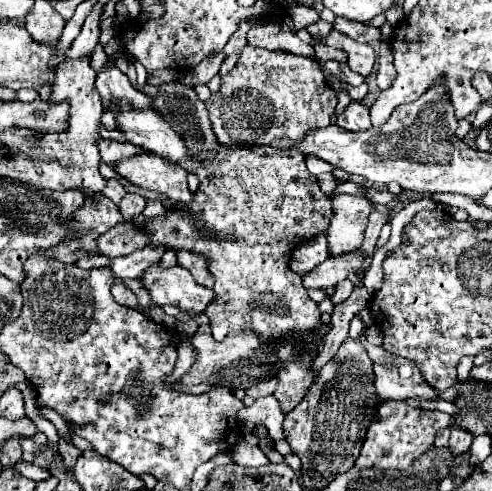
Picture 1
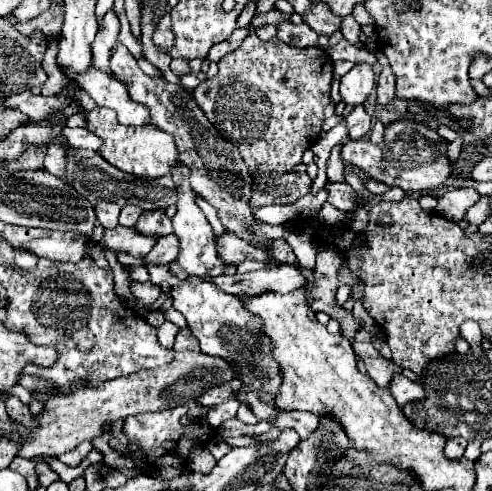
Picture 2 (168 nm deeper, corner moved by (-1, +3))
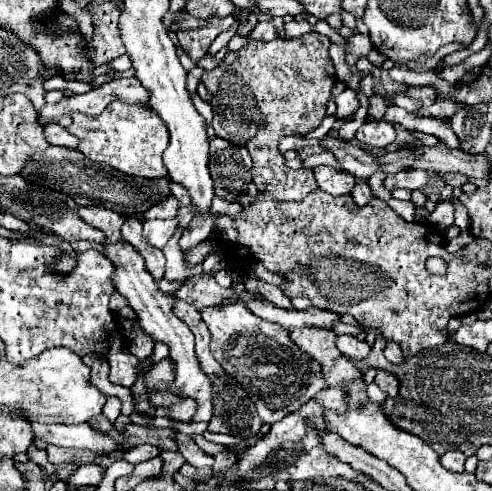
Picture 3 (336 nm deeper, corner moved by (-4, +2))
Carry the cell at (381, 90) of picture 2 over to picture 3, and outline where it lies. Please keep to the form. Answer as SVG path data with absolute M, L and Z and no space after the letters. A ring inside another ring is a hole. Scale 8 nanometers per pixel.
M371 96L369 102L371 102L371 106L369 106L369 116L371 116L373 120L381 120L383 114L387 112L387 100L385 100L383 96Z

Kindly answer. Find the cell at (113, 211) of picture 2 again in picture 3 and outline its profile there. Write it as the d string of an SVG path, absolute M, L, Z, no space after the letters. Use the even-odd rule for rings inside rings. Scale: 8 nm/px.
M101 206L79 208L79 216L83 220L87 220L87 224L105 232L105 236L107 236L105 252L117 268L117 272L113 274L113 284L115 284L117 292L121 292L125 296L127 304L135 310L143 332L149 334L153 338L153 342L165 342L171 346L169 358L173 358L173 362L175 362L175 380L171 384L157 384L157 390L173 390L173 392L179 392L183 398L195 398L199 402L199 408L197 408L193 420L195 422L209 422L213 418L213 388L211 388L211 382L207 380L207 376L201 372L199 362L195 358L191 330L179 318L173 316L173 310L171 310L173 300L155 286L153 276L147 276L147 270L143 268L143 258L131 248L131 244L127 244L123 240L121 226L123 226L125 216L121 216L113 210L101 208Z

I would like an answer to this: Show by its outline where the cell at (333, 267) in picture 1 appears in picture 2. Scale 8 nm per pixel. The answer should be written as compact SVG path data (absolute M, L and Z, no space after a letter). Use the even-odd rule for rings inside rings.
M280 265L272 269L258 269L244 275L218 275L218 277L188 277L190 283L210 281L224 293L232 293L236 297L244 295L258 295L264 291L274 293L288 293L296 291L298 285L306 281L306 277L294 265Z

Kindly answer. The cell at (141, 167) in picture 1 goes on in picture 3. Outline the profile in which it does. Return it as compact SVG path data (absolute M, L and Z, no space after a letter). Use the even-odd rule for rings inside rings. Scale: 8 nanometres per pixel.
M111 102L99 116L73 114L73 124L69 132L75 134L81 144L79 150L95 162L105 162L115 170L121 170L129 176L143 178L163 178L167 176L167 166L163 164L163 152L167 148L167 126L155 112L141 108L137 104Z

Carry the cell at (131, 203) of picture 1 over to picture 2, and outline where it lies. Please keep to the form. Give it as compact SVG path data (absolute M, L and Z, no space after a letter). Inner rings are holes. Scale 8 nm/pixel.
M126 205L126 207L122 207L122 211L120 211L120 225L132 227L132 225L138 221L140 215L142 215L142 209L140 209L138 205Z

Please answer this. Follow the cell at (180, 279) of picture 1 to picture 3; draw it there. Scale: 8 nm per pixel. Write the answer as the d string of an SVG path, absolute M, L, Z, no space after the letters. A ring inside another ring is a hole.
M243 302L229 306L207 306L199 310L211 332L211 354L225 372L229 372L257 406L263 422L275 424L283 416L299 410L319 390L325 388L321 368L303 350L299 350L283 326L259 320L247 312Z

